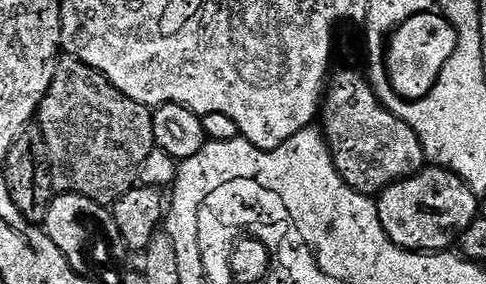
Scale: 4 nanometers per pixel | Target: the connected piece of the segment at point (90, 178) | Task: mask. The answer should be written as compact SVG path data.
M69 55L58 58L52 83L38 108L36 125L41 130L43 141L47 145L48 159L51 160L51 173L54 188L58 193L75 193L92 199L103 207L113 207L124 195L128 195L139 184L144 159L152 155L156 148L151 106L142 105L114 86L103 73L88 67L80 59Z

